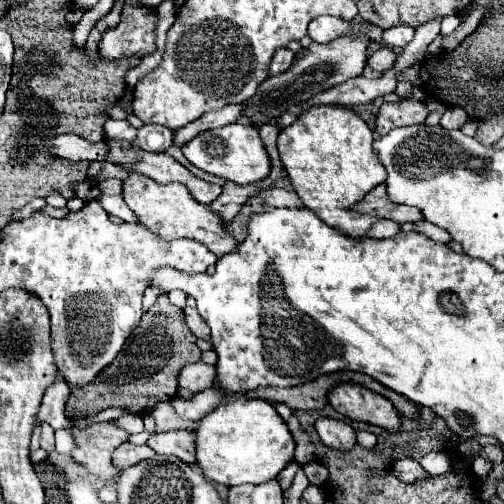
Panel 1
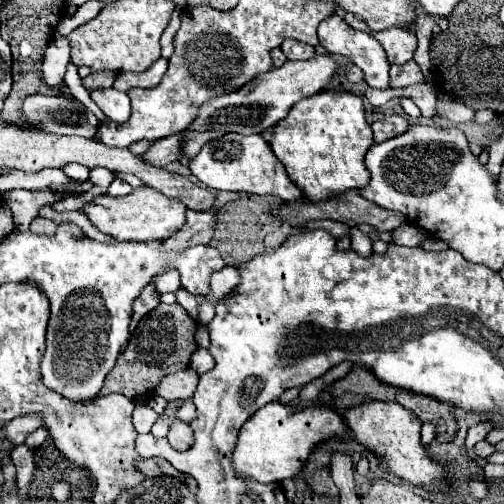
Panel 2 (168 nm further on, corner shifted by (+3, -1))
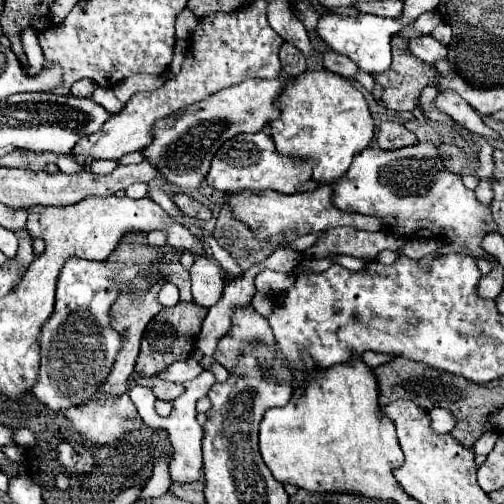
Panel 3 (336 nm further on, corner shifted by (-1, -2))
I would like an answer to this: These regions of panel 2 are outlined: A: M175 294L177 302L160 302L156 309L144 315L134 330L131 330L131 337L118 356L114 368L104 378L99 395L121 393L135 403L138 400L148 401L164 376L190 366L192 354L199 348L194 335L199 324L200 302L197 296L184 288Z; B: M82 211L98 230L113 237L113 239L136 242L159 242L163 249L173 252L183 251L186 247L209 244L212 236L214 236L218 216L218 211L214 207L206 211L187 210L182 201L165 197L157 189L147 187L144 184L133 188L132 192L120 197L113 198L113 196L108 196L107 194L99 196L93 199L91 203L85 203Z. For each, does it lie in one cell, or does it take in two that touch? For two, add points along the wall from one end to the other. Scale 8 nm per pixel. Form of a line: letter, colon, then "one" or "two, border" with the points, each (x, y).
A: two, border (177, 301), (187, 313), (197, 324)
B: two, border (187, 210), (185, 212), (184, 224), (160, 243)

